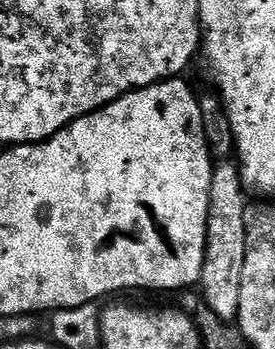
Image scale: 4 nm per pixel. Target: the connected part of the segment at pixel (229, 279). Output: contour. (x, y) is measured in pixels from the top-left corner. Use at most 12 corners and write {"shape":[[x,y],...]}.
{"shape":[[211,171],[197,290],[222,322],[238,316],[245,256],[243,180]]}

